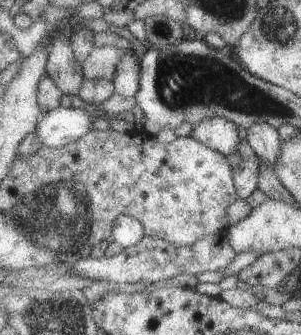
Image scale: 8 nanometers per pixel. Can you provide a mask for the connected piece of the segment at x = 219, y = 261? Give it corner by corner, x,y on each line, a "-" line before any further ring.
227,230
206,235
203,239
197,241
196,244
185,246
146,235
137,245
122,248
117,255
103,256
99,259
87,257
68,266
72,269
72,272
80,276
93,278
94,280
104,279
110,282
111,285
128,288
134,282
144,282
149,285
155,283
155,281
171,279
175,275
179,275
179,273
197,275
197,273
202,271
225,269
237,257
237,254
238,251
229,241

